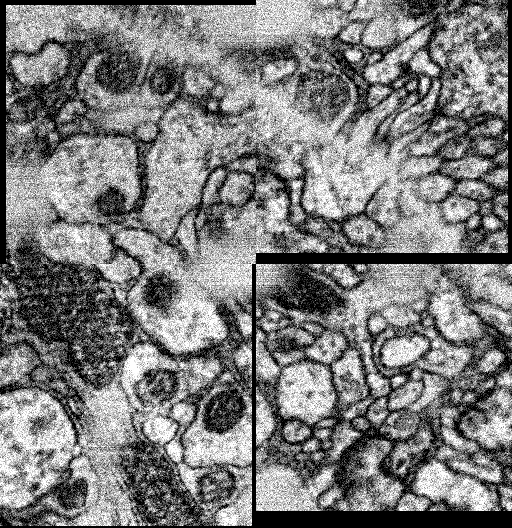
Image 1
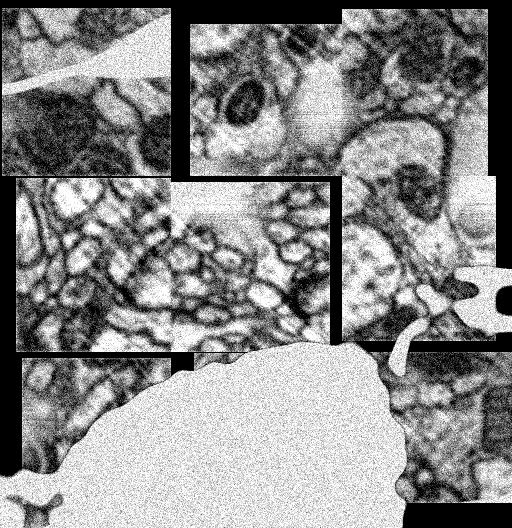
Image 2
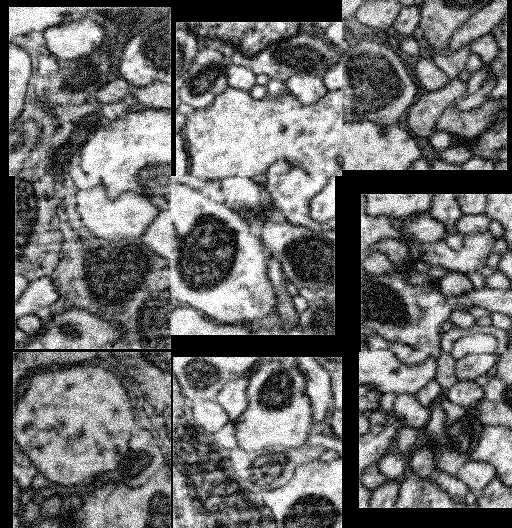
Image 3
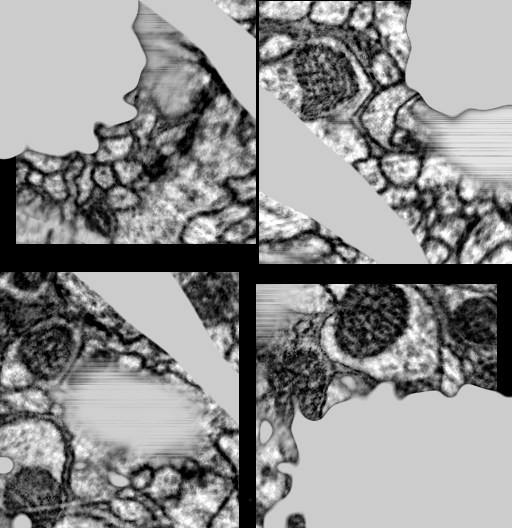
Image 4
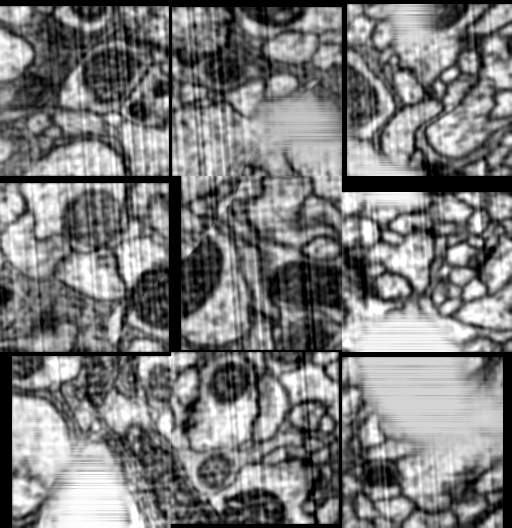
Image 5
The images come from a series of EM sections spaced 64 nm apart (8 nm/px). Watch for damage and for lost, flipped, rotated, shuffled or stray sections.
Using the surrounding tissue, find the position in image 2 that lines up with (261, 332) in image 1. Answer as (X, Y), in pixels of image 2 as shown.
(277, 30)

